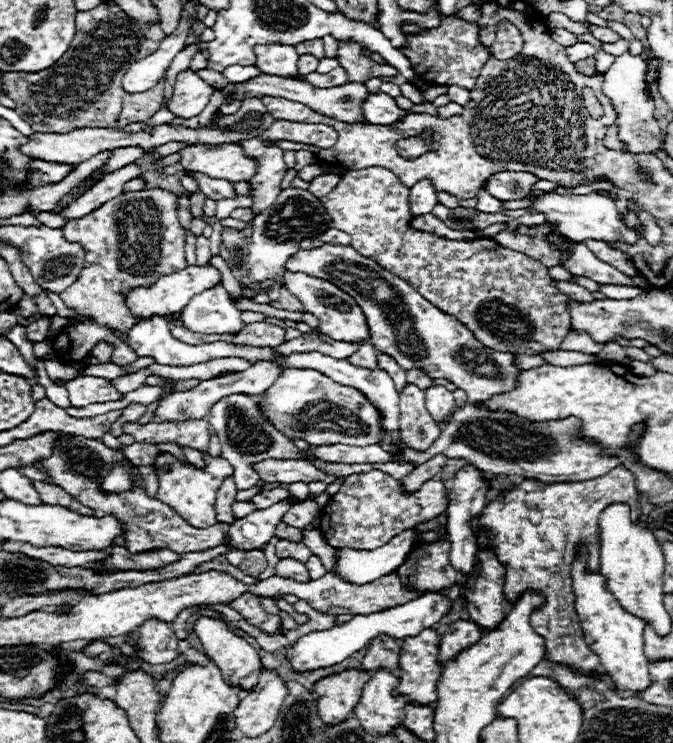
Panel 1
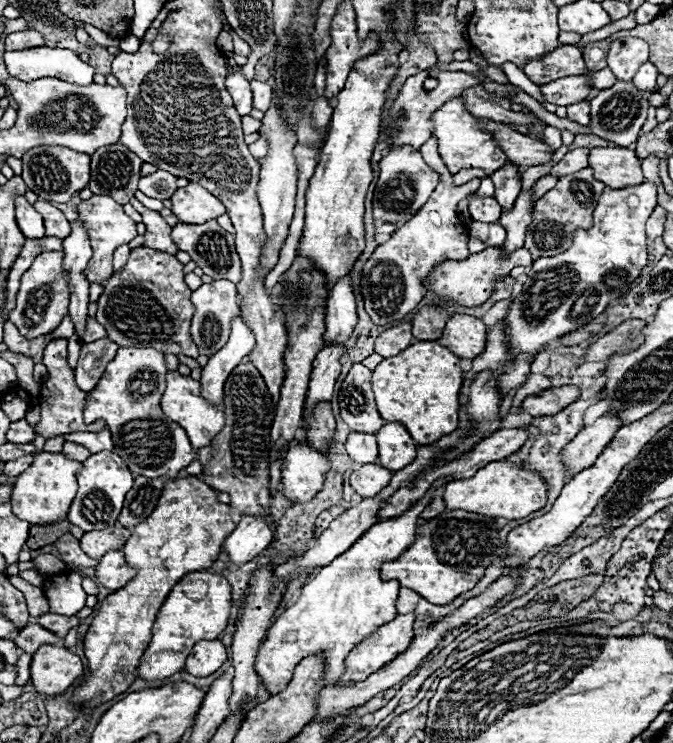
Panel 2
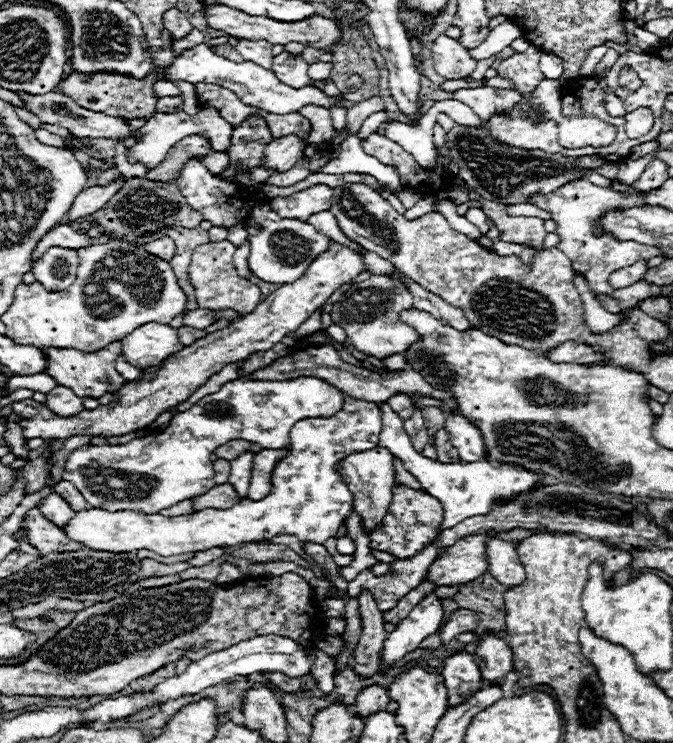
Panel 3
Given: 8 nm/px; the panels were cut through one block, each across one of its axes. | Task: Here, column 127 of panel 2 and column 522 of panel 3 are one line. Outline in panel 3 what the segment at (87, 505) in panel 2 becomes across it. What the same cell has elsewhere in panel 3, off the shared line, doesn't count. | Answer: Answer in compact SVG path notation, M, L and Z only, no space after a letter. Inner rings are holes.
M386 402L378 404L378 406L380 406L380 412L382 412L382 420L384 420L378 446L386 446L398 460L402 460L406 470L416 476L416 480L428 490L428 494L432 494L434 498L438 498L442 502L442 506L444 506L442 530L452 528L466 518L472 518L472 516L478 516L478 514L488 514L490 506L496 500L508 502L510 498L514 498L514 494L522 494L522 492L528 492L532 488L544 486L544 474L528 472L524 466L500 464L496 468L490 462L440 464L440 462L434 462L434 460L428 460L412 448L404 428L402 428L402 418Z

